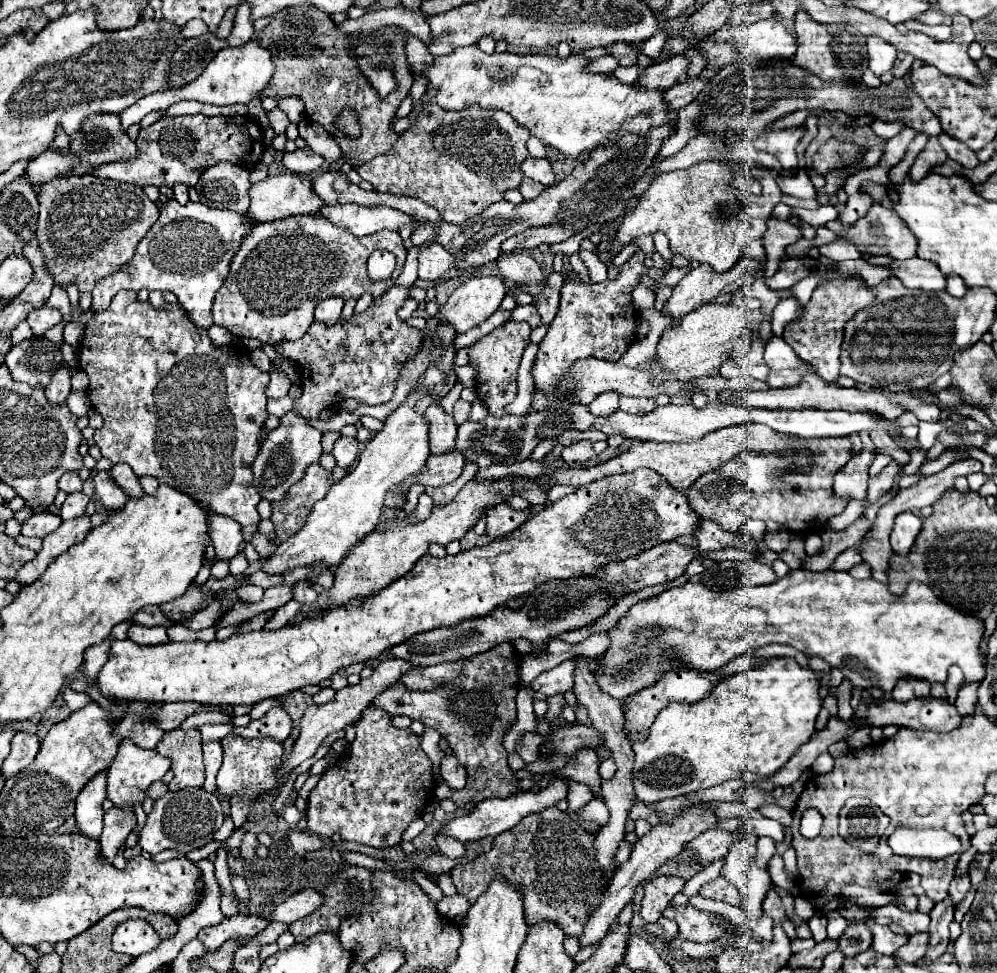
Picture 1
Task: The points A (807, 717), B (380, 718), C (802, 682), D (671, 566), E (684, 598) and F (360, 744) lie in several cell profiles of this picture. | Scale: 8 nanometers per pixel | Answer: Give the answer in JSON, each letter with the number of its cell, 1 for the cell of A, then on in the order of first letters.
{"A":1,"B":2,"C":1,"D":3,"E":4,"F":2}

